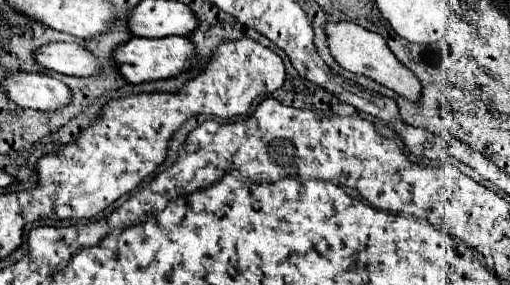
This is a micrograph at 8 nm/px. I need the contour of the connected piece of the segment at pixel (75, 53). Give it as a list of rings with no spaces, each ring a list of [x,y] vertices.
[[[48,43],[34,51],[34,61],[48,71],[74,77],[94,77],[98,73],[96,57],[78,43]]]

